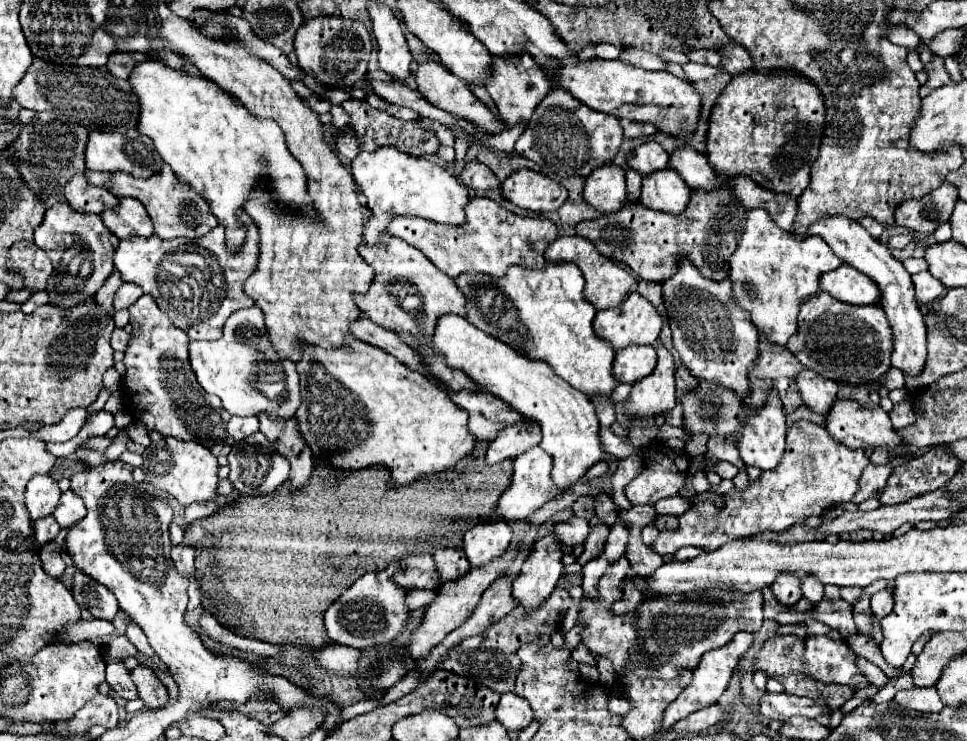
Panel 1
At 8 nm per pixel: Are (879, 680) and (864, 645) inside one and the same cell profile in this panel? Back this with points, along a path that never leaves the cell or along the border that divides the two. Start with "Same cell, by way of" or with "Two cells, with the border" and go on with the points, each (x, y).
Two cells, with the border (857, 656), (866, 658), (866, 660), (881, 668), (882, 672), (889, 679)

